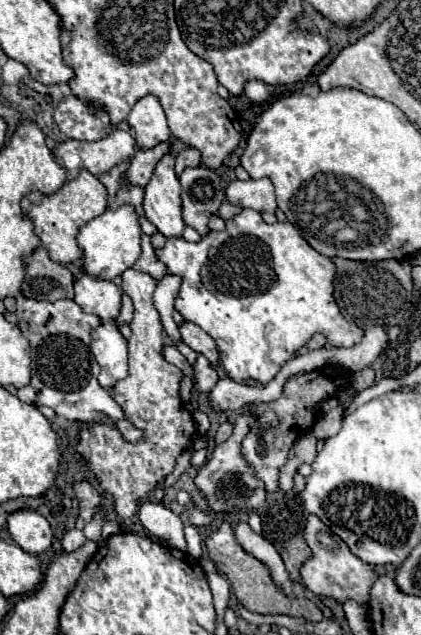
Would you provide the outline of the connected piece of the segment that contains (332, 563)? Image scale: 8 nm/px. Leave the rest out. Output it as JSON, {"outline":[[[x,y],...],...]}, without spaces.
{"outline":[[[308,515],[308,523],[306,523],[306,529],[304,529],[304,539],[312,549],[312,559],[306,561],[300,569],[304,585],[312,593],[332,597],[340,603],[344,603],[346,599],[354,599],[354,601],[366,605],[368,599],[370,599],[370,589],[372,589],[374,581],[378,579],[372,565],[368,565],[362,559],[358,559],[356,555],[352,555],[348,545],[336,533],[332,533],[330,527],[324,521],[320,521],[316,515]]]}

